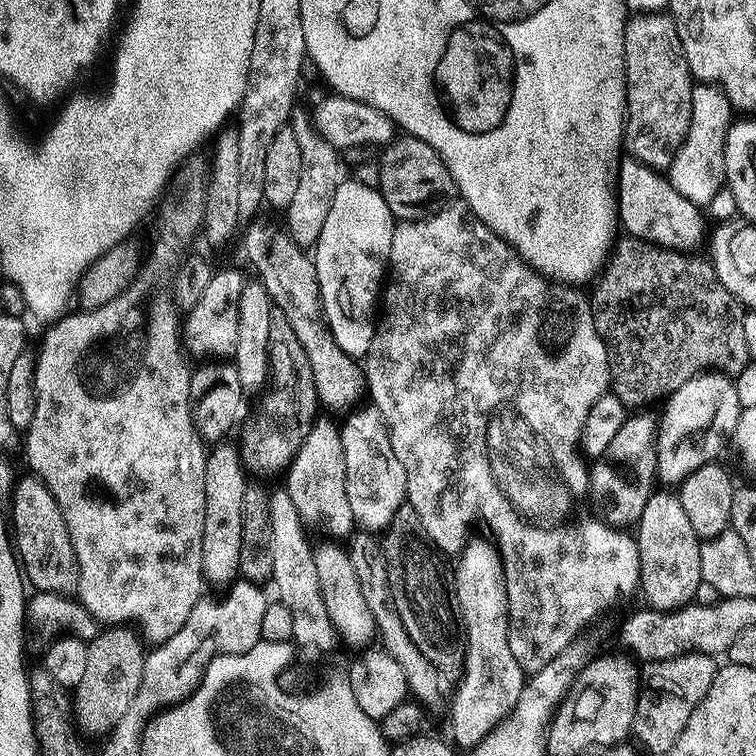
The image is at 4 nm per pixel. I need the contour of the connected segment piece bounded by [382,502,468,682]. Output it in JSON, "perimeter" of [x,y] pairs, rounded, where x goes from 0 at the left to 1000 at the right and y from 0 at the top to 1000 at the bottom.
{"perimeter":[[[537,664],[513,692],[505,709],[505,724],[519,782],[519,803],[526,817],[532,817],[532,828],[542,848],[563,868],[563,874],[578,888],[583,901],[607,901],[614,892],[619,851],[614,837],[614,812],[603,795],[603,774],[594,747],[593,751],[587,747],[589,737],[561,708],[553,680]]]}

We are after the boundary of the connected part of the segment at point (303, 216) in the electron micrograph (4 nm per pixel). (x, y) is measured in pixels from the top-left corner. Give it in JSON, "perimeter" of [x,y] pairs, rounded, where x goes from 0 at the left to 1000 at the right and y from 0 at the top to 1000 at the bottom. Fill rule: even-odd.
{"perimeter":[[[388,142],[384,167],[394,183],[394,194],[399,202],[399,231],[389,262],[378,278],[378,286],[381,286],[378,306],[386,312],[390,323],[415,325],[421,320],[421,310],[426,310],[426,294],[431,294],[431,283],[437,283],[437,267],[442,267],[442,251],[447,251],[454,238],[462,237],[463,222],[451,197],[421,179],[409,144],[397,142]]]}

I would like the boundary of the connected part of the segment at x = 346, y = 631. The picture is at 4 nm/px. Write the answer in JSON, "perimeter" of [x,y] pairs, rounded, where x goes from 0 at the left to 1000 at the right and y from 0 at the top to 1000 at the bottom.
{"perimeter":[[[429,717],[425,725],[419,724],[415,729],[415,750],[421,758],[421,775],[426,775],[426,796],[431,799],[431,812],[437,815],[437,823],[444,835],[448,851],[460,857],[480,860],[499,845],[500,837],[495,812],[489,812],[489,802],[484,802],[479,779],[474,776],[474,765],[468,759],[468,749],[463,745],[459,724],[451,722],[444,717]]]}

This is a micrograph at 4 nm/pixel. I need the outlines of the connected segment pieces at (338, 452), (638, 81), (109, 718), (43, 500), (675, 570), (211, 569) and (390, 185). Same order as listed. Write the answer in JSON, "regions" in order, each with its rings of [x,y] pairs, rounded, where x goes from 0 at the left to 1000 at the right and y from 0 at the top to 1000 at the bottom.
{"regions":[[[[421,553],[413,560],[410,574],[405,574],[394,601],[380,622],[378,648],[409,705],[419,704],[429,709],[423,712],[450,717],[467,708],[472,690],[463,675],[463,659],[458,659],[458,606],[452,606],[450,561],[439,556],[443,554]]],[[[848,15],[825,34],[825,107],[831,115],[831,142],[825,156],[825,196],[829,205],[856,222],[881,225],[892,214],[907,172],[913,172],[913,130],[918,107],[902,66],[897,40],[888,20],[877,15]]],[[[169,828],[139,829],[128,835],[115,853],[114,888],[94,922],[98,956],[112,975],[138,976],[151,960],[156,960],[156,950],[167,944],[167,934],[172,934],[188,903],[193,857],[187,843]]],[[[41,627],[28,628],[21,636],[13,657],[16,683],[13,701],[19,708],[19,729],[26,742],[29,761],[33,767],[45,770],[49,783],[65,783],[78,788],[95,788],[106,782],[106,755],[103,738],[98,733],[98,722],[93,722],[93,706],[87,701],[87,685],[82,685],[82,675],[77,664],[71,664],[71,653],[52,632]]],[[[889,648],[864,649],[861,659],[854,664],[854,675],[849,675],[847,692],[840,694],[839,708],[847,729],[845,782],[852,783],[851,798],[870,810],[889,810],[893,804],[903,804],[906,799],[917,798],[923,775],[929,770],[929,716],[918,706],[918,696],[913,696],[907,685],[907,673],[902,669],[898,655]]],[[[291,585],[279,594],[272,606],[272,696],[267,701],[267,754],[276,774],[302,775],[313,766],[317,755],[317,729],[320,728],[320,653],[325,653],[329,636],[325,634],[323,614],[317,608],[317,594],[311,586]]],[[[530,179],[520,184],[500,206],[503,218],[503,255],[516,272],[520,287],[525,292],[560,291],[567,283],[579,280],[591,270],[599,269],[604,258],[601,235],[595,235],[595,225],[590,225],[590,214],[563,188],[552,180]]]]}

